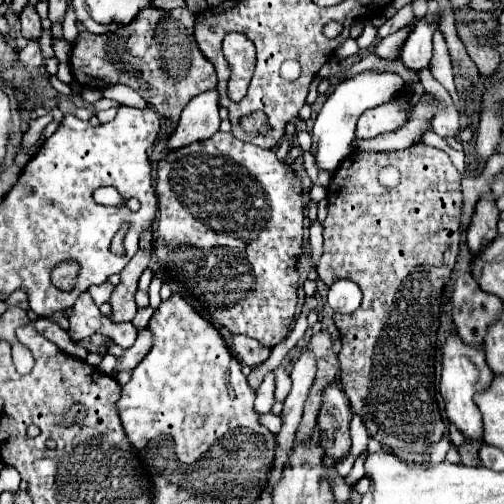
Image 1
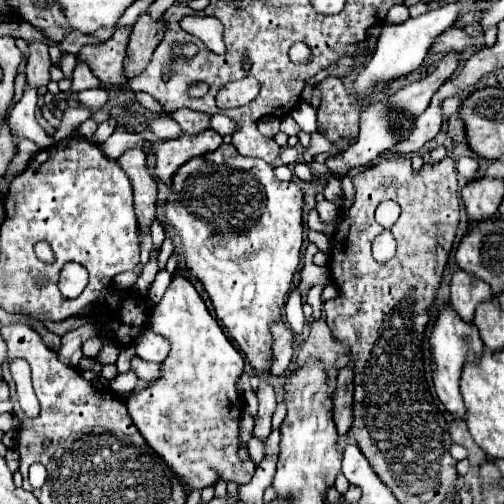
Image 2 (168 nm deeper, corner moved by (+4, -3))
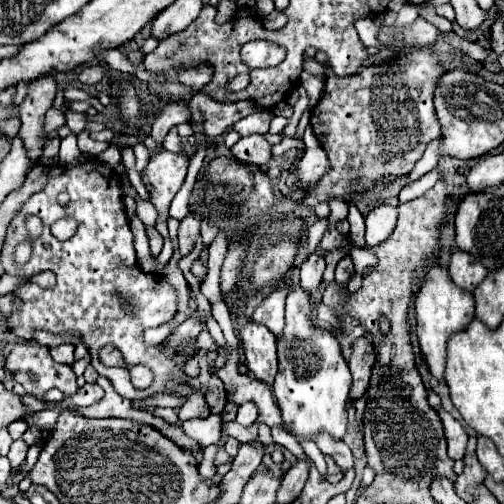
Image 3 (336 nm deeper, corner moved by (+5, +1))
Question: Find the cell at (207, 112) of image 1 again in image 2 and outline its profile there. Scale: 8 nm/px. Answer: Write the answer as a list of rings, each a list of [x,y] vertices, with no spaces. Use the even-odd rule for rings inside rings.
[[[205,130],[199,136],[183,134],[177,140],[157,142],[153,146],[153,154],[157,156],[155,174],[161,182],[171,186],[171,180],[177,174],[179,166],[183,166],[187,160],[195,156],[203,156],[217,150],[221,144],[223,144],[223,138],[215,130]]]

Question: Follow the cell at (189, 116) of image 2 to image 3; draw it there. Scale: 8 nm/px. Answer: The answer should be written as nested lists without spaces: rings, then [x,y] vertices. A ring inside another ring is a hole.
[[[198,93],[188,102],[192,122],[196,122],[204,136],[216,138],[222,132],[226,132],[234,122],[240,118],[258,112],[258,104],[247,100],[234,102],[234,104],[222,104],[222,101],[216,101],[212,97]]]

